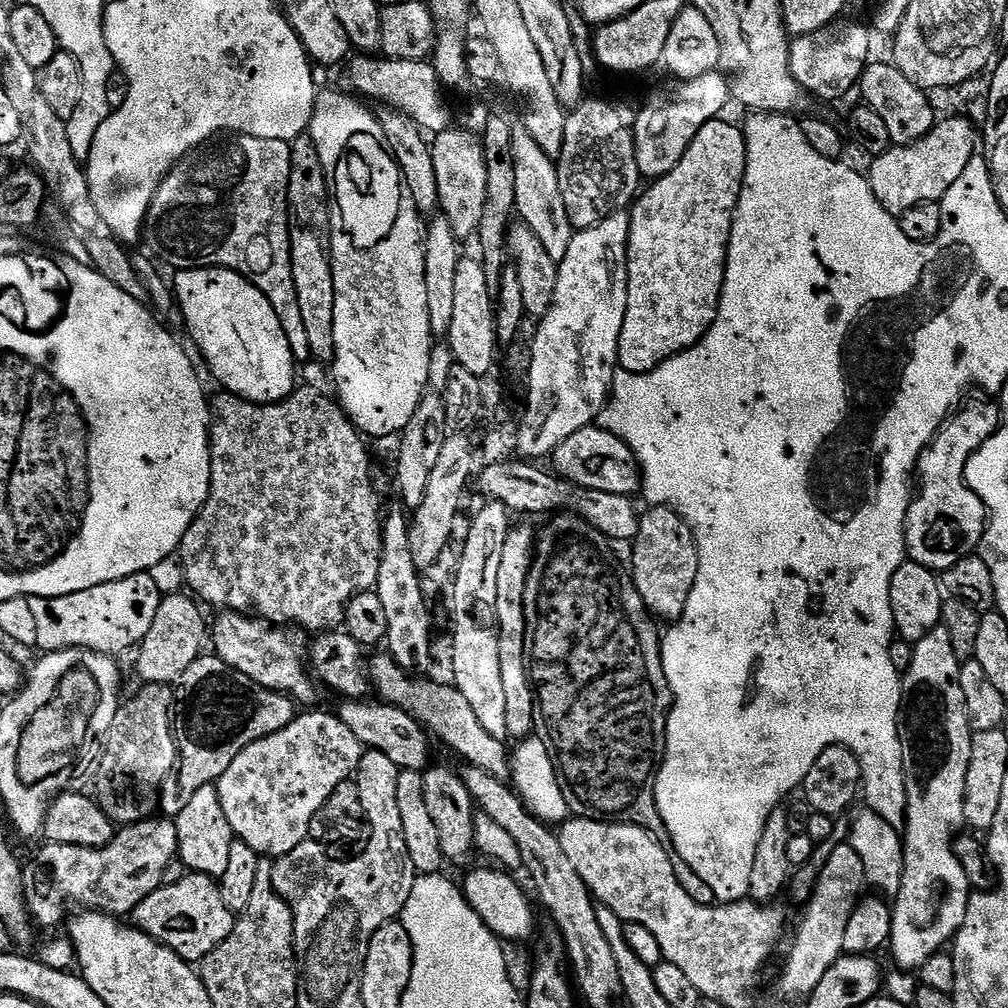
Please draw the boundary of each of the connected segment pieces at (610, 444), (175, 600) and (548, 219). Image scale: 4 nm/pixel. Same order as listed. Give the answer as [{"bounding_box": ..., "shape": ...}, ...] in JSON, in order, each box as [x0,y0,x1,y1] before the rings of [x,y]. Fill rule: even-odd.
[{"bounding_box":[550,426,642,497],"shape":[[[599,426],[583,428],[578,430],[578,434],[570,434],[562,446],[553,450],[550,463],[553,464],[551,467],[555,475],[561,480],[569,480],[572,484],[590,490],[635,497],[642,488],[640,463],[628,443]]]},{"bounding_box":[136,594,210,685],"shape":[[[188,594],[164,596],[161,599],[158,614],[154,614],[154,626],[150,626],[150,634],[146,634],[144,641],[138,645],[140,657],[136,660],[136,672],[144,684],[175,685],[182,673],[194,661],[200,659],[206,648],[206,637],[210,632],[210,624],[209,621],[204,621],[203,610],[205,611]]]},{"bounding_box":[514,126,574,262],"shape":[[[523,126],[514,127],[514,198],[516,216],[523,224],[530,226],[530,230],[534,230],[546,254],[550,254],[550,258],[557,262],[566,258],[574,229],[566,212],[562,191],[559,190],[557,161],[539,149],[538,142],[530,138]]]}]

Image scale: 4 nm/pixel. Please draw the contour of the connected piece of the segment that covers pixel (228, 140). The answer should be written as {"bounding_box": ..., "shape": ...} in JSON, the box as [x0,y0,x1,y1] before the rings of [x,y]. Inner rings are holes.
{"bounding_box":[146,134,312,366],"shape":[[[224,134],[209,140],[193,152],[186,153],[165,176],[148,211],[146,240],[156,247],[157,254],[172,270],[229,268],[245,276],[255,288],[266,294],[270,306],[274,306],[282,322],[282,330],[286,330],[286,342],[290,342],[296,363],[304,366],[312,360],[312,351],[298,307],[298,290],[294,290],[290,258],[292,227],[288,225],[288,187],[291,161],[292,145],[287,140],[263,140],[239,134]]]}

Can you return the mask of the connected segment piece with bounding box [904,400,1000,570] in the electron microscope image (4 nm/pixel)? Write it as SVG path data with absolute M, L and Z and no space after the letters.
M984 400L966 404L945 423L920 455L918 487L915 489L912 505L908 508L908 522L904 526L907 555L916 563L933 570L949 568L954 566L954 562L973 555L979 549L980 539L988 525L988 509L984 507L982 498L978 498L978 494L968 488L964 480L964 467L970 457L996 433L1000 426L1000 410L995 403L987 404Z

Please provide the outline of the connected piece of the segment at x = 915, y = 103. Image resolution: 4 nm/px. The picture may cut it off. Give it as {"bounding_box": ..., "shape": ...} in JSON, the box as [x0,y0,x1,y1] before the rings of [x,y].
{"bounding_box":[859,63,938,145],"shape":[[[869,63],[860,76],[859,92],[864,99],[861,101],[867,108],[882,117],[886,130],[890,130],[893,145],[918,142],[923,136],[930,134],[930,130],[938,122],[938,115],[936,116],[931,102],[928,101],[929,93],[914,82],[910,82],[910,78],[906,78],[906,74],[902,74],[902,70],[898,70],[895,63]]]}

